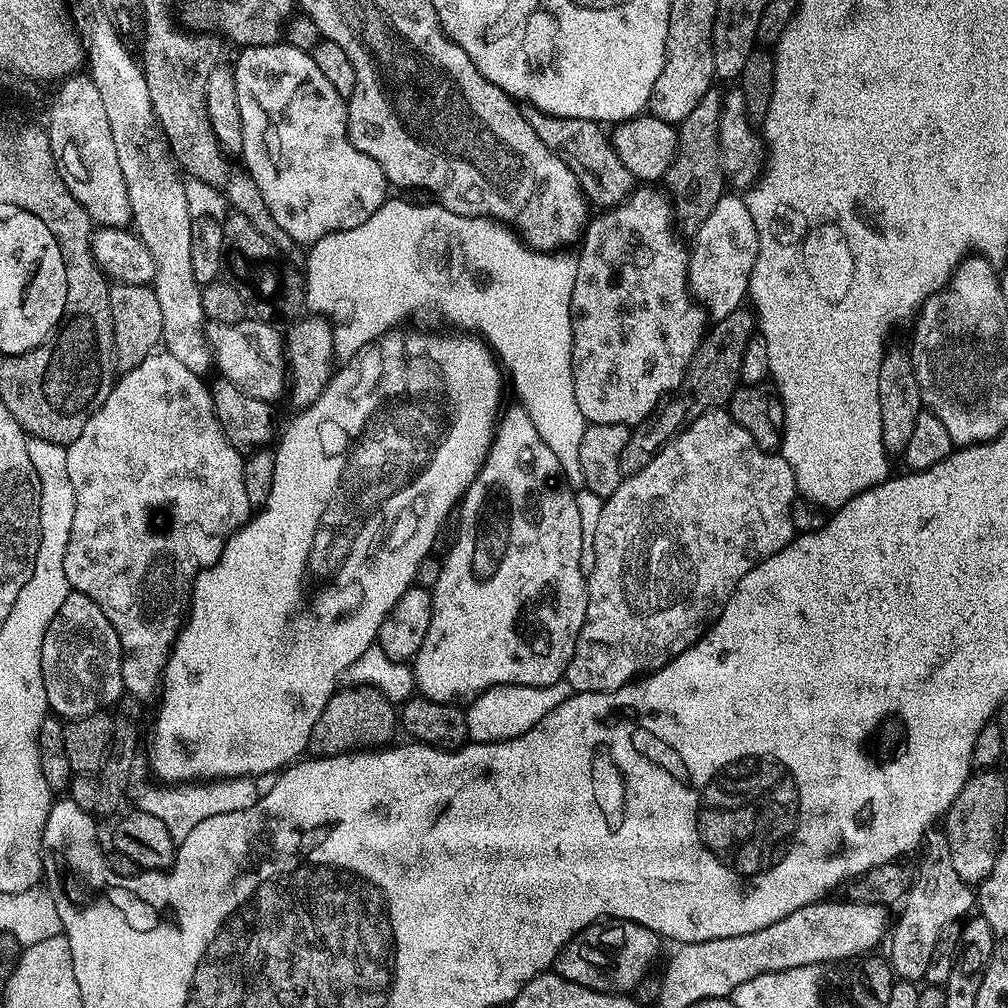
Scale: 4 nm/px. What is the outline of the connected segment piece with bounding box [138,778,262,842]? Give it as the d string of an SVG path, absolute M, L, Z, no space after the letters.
M241 778L238 780L224 780L212 782L203 786L198 782L190 782L180 786L177 792L152 792L144 796L138 804L139 811L146 814L154 814L170 830L170 838L177 842L184 840L202 818L214 818L214 814L234 814L234 810L247 810L258 802L262 795L261 789L256 789L257 781L252 778Z

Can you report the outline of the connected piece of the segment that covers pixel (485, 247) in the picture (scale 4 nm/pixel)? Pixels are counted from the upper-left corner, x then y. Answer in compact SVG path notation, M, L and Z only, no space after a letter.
M389 198L362 226L331 232L311 245L307 249L308 268L303 269L307 311L331 321L335 359L340 362L353 360L367 344L399 329L403 320L419 312L437 312L446 323L465 328L465 333L477 332L475 335L495 353L507 375L512 375L512 384L520 395L519 407L530 414L538 438L558 458L565 480L573 489L583 489L578 450L586 421L578 410L578 398L574 398L572 373L572 295L577 257L567 256L564 250L531 248L507 224L486 216L454 214L439 203L431 203L407 204Z

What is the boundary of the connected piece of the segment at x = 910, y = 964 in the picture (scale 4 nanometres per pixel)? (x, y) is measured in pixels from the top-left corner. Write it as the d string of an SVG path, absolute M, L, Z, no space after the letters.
M929 831L919 856L920 869L917 870L916 876L914 872L908 895L902 901L902 907L899 909L900 921L897 924L895 921L890 932L890 941L892 940L890 963L893 973L899 979L913 982L920 982L927 974L928 967L933 967L932 955L941 930L955 925L954 922L959 916L967 917L974 908L973 885L962 882L962 878L954 870L948 837L943 831Z

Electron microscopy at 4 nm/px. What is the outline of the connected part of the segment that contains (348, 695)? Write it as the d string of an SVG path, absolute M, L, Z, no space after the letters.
M368 684L344 686L326 702L322 718L314 724L308 746L316 756L340 756L343 752L391 745L395 732L398 732L397 709L377 688Z

